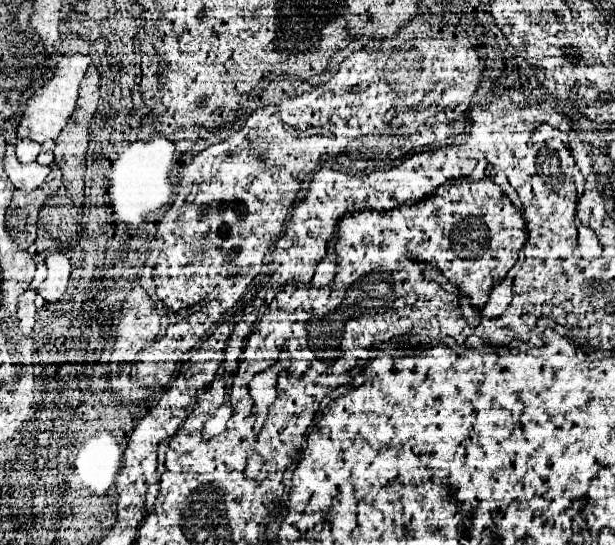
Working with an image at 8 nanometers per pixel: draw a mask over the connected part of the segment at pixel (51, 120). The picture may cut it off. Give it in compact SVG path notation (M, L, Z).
M71 53L71 55L59 57L59 61L55 63L55 71L51 71L53 73L51 79L41 89L37 89L25 103L25 111L17 127L17 135L21 139L33 139L37 143L43 143L45 139L55 139L61 133L61 129L65 127L67 119L75 109L77 89L89 63L91 63L91 57L83 53Z

